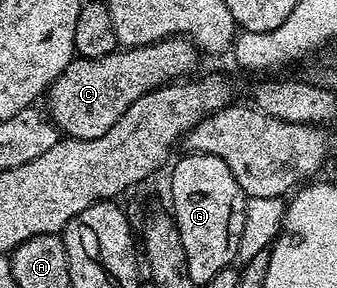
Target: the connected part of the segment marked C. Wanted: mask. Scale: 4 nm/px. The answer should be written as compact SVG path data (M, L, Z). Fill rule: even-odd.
M181 37L162 38L152 46L123 48L100 58L76 56L45 95L45 102L51 105L49 117L66 137L97 140L97 136L105 136L129 112L133 100L159 86L194 75L199 58L201 54L195 43Z

